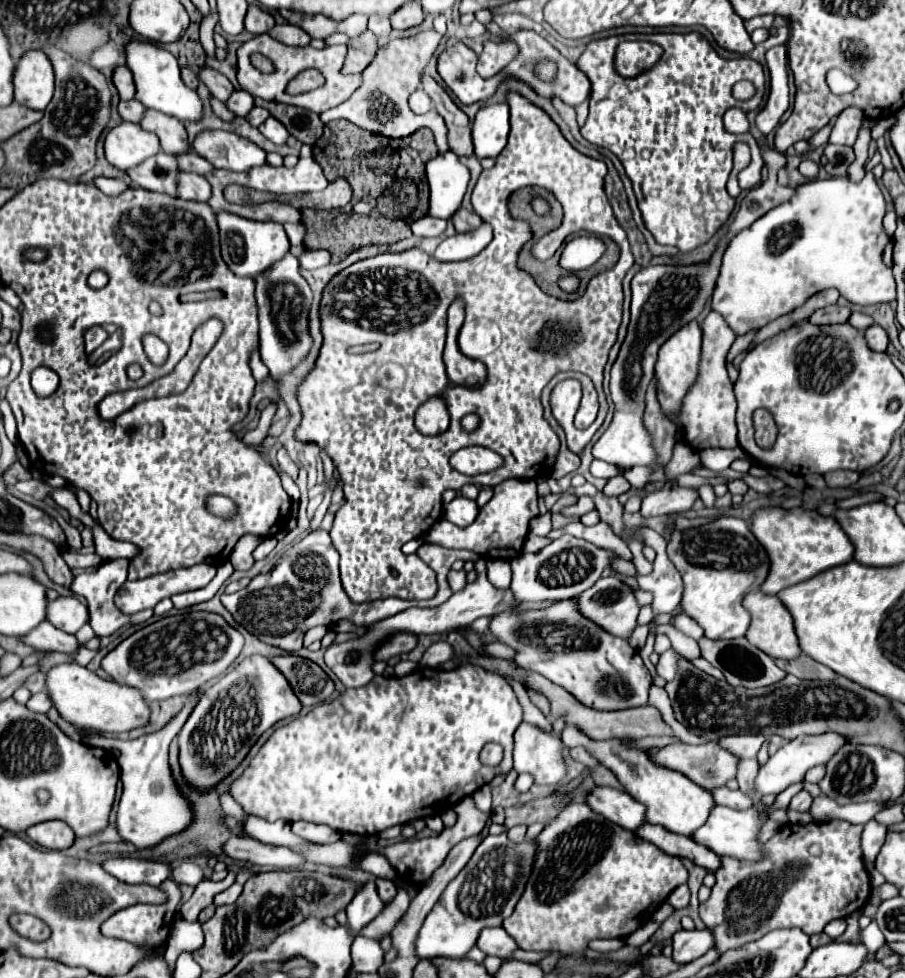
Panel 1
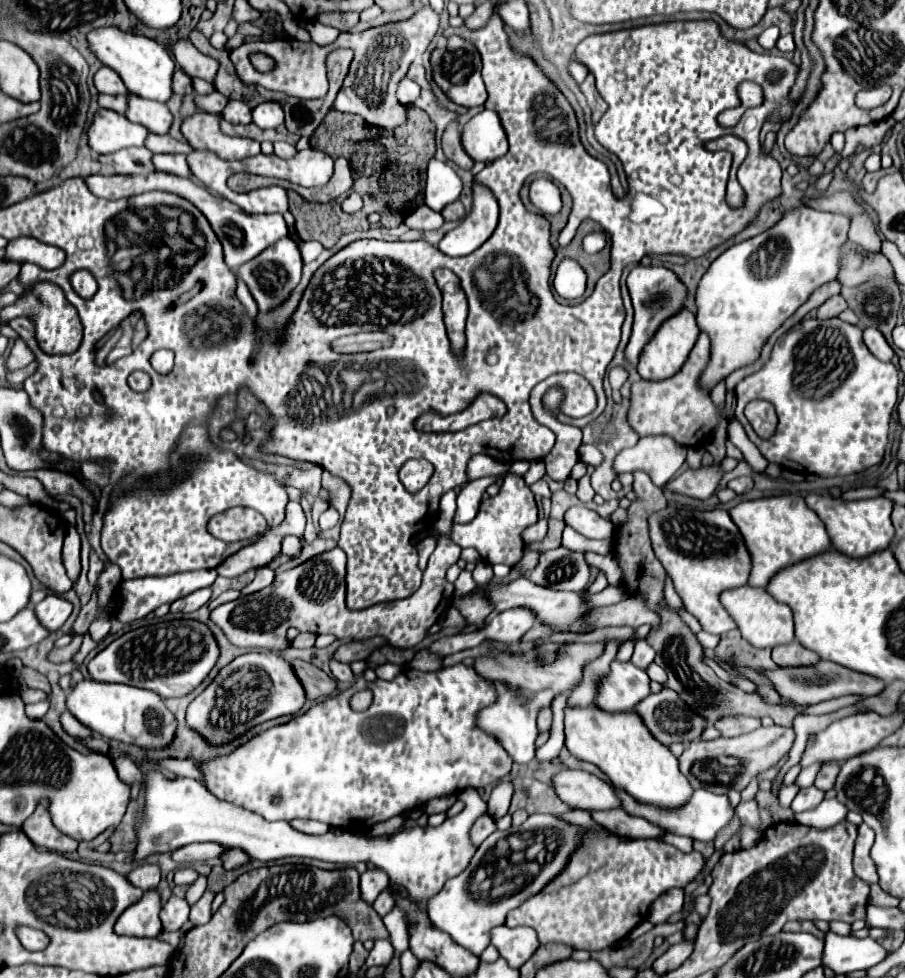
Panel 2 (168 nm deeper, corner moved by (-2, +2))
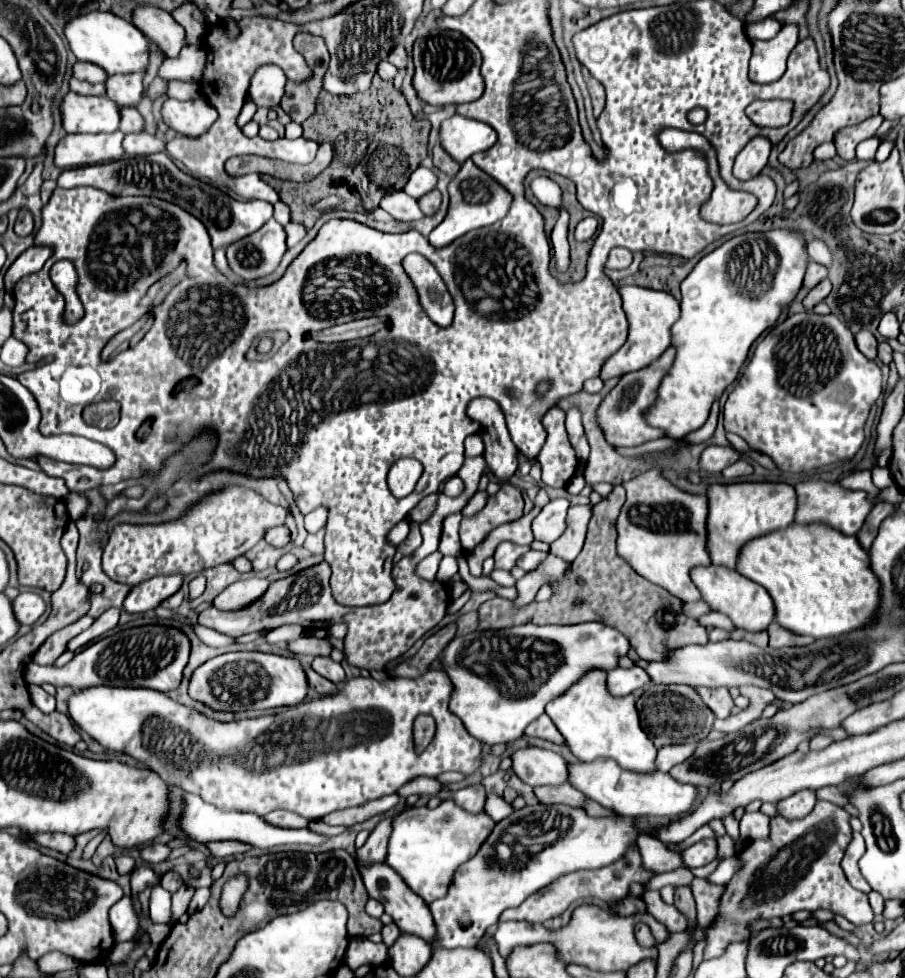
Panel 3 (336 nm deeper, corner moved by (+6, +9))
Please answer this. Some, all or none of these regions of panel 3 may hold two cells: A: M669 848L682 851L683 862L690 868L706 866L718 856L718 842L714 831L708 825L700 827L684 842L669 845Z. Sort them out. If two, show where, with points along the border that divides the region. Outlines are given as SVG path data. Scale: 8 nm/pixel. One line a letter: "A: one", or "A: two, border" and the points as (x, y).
A: two, border (715, 837), (700, 839), (682, 851)

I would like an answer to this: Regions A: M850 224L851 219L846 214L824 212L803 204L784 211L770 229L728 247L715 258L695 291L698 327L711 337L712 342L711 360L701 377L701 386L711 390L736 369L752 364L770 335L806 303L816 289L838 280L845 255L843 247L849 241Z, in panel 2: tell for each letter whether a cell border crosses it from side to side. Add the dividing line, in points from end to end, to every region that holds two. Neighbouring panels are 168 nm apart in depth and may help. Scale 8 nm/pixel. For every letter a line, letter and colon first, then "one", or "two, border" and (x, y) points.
A: one

